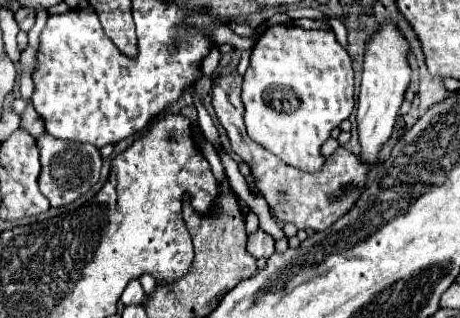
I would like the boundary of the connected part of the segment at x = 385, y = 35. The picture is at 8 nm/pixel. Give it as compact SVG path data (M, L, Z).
M390 23L378 29L378 33L372 37L366 49L362 89L358 95L358 109L356 109L356 129L360 141L360 161L368 169L378 165L378 151L392 135L398 109L404 101L404 91L408 89L410 67L406 63L406 53L408 53L406 41Z

